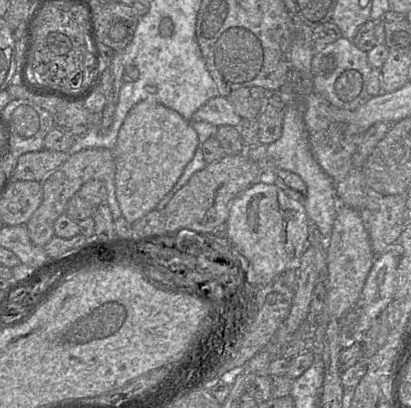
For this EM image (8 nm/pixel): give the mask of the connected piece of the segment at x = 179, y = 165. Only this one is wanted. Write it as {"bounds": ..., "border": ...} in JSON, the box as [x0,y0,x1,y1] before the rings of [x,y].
{"bounds":[112,100,197,223],"border":[[[143,100],[135,104],[120,127],[112,150],[116,198],[122,216],[134,223],[156,209],[192,160],[197,146],[196,131],[178,112],[155,100]]]}

